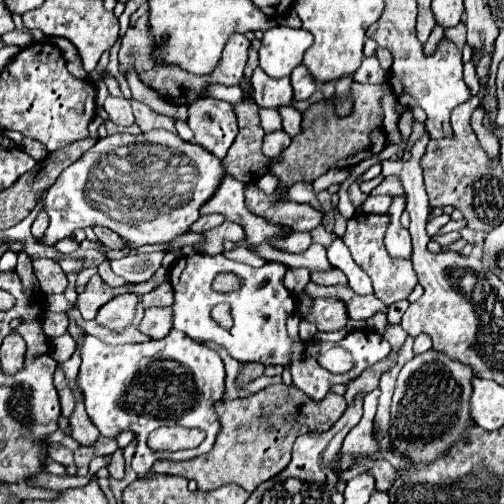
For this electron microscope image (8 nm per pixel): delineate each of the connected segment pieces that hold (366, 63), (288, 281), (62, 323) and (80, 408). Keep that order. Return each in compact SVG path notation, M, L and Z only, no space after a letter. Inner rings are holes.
M364 57L362 65L354 73L354 81L358 81L358 83L382 84L386 78L387 73L380 67L376 57Z
M306 268L288 269L284 278L286 288L298 295L303 292L304 287L310 281L310 271Z
M46 313L42 321L42 329L48 339L56 339L68 331L68 317L66 313Z
M76 403L76 409L70 417L70 427L72 427L72 437L82 445L92 445L100 435L90 417L86 415L84 403Z

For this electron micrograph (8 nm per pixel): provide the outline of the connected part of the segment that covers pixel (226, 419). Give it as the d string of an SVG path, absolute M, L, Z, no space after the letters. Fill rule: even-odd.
M278 383L278 385L270 385L270 387L262 389L260 393L254 393L246 399L236 399L236 401L220 399L214 403L214 411L218 415L222 429L220 429L216 443L214 443L210 453L206 453L202 457L188 459L188 461L160 459L160 461L156 461L152 471L164 473L164 475L182 475L186 479L194 479L198 483L200 491L212 491L212 489L218 489L220 485L226 485L226 483L238 483L248 493L252 493L260 483L264 483L266 479L278 475L282 469L286 469L286 465L290 463L290 451L292 451L294 439L302 433L302 429L306 429L306 431L330 429L330 425L334 425L340 419L340 415L346 411L346 401L342 395L336 395L336 393L328 393L322 401L314 401L306 393L302 393L294 383L292 385Z

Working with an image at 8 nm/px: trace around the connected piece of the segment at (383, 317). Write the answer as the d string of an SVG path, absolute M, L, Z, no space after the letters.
M379 312L367 320L368 328L372 329L374 333L378 333L379 335L384 333L384 329L387 324L387 313L383 312Z

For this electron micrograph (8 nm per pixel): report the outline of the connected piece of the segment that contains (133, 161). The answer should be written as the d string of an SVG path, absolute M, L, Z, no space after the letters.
M152 129L148 133L116 133L88 149L74 165L62 171L56 183L44 195L44 211L50 217L50 225L44 235L44 243L54 245L60 239L70 237L76 229L90 225L102 225L118 233L130 247L140 249L144 245L168 245L178 235L186 233L198 219L198 209L210 199L210 193L218 187L224 175L222 161L202 149L196 143L180 139L176 133L166 129Z

